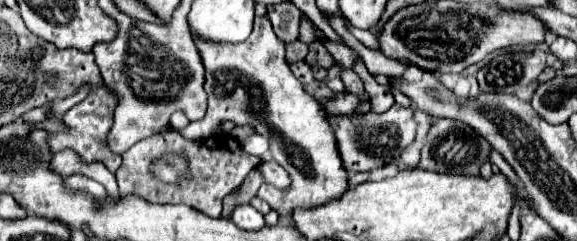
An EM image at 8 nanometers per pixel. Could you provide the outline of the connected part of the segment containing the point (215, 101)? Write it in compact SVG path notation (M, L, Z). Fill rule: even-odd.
M255 18L251 36L237 44L211 44L211 40L199 40L197 36L193 36L193 42L205 66L209 108L203 120L189 122L181 134L191 140L207 138L215 132L219 122L231 120L237 126L249 124L257 134L267 136L271 150L287 150L287 158L297 158L297 178L291 180L287 190L261 186L257 192L257 196L287 222L293 222L291 216L297 208L313 208L343 196L347 190L347 170L343 168L327 116L293 76L285 62L285 42L275 36L269 18Z

